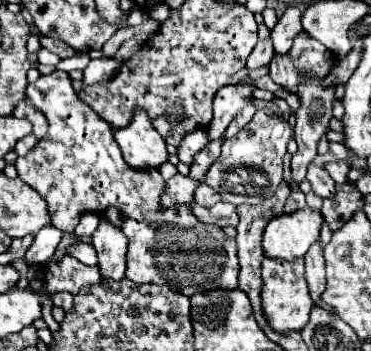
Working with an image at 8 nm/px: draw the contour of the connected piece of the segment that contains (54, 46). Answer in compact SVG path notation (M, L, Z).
M42 37L42 39L40 39L40 45L42 45L42 47L46 47L48 51L56 53L60 59L72 57L72 55L76 53L76 51L70 51L70 47L66 47L62 41L58 41L58 39L50 39L50 37Z

